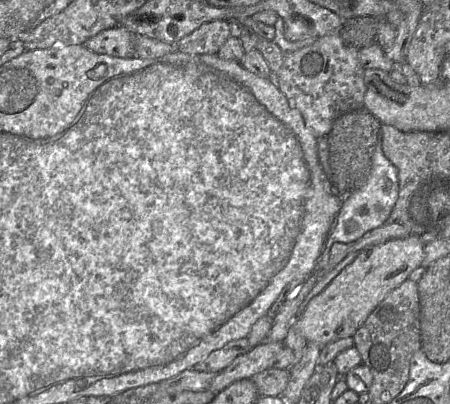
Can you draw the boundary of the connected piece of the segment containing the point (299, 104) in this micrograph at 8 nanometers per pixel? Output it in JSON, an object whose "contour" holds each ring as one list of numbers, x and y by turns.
{"contour":[[339,31,319,37,311,45,283,53,283,65,273,76,290,104,302,114,316,137,325,137,340,115,364,108,365,69,359,62,359,49,346,46]]}

